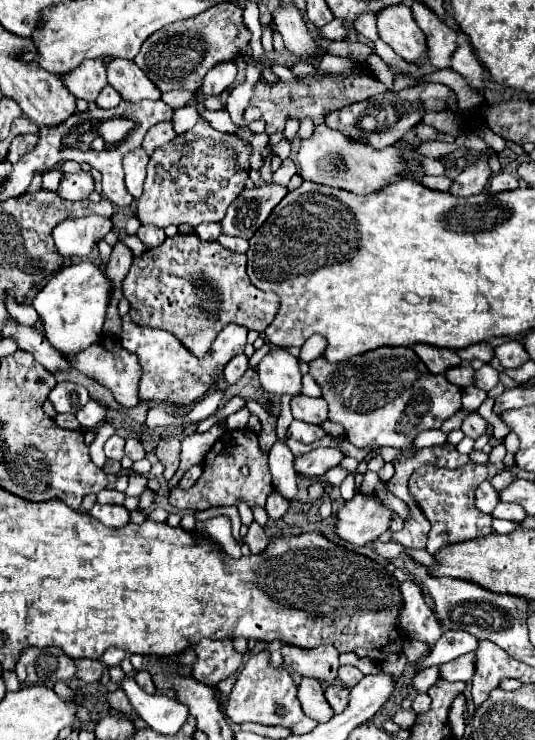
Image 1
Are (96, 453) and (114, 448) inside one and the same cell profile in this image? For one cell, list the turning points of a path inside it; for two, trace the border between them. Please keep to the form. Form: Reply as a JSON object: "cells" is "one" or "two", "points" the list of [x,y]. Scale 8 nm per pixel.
{"cells":"two","points":[[107,459],[103,449],[104,444],[107,442],[107,439],[111,435],[114,435],[116,433]]}

